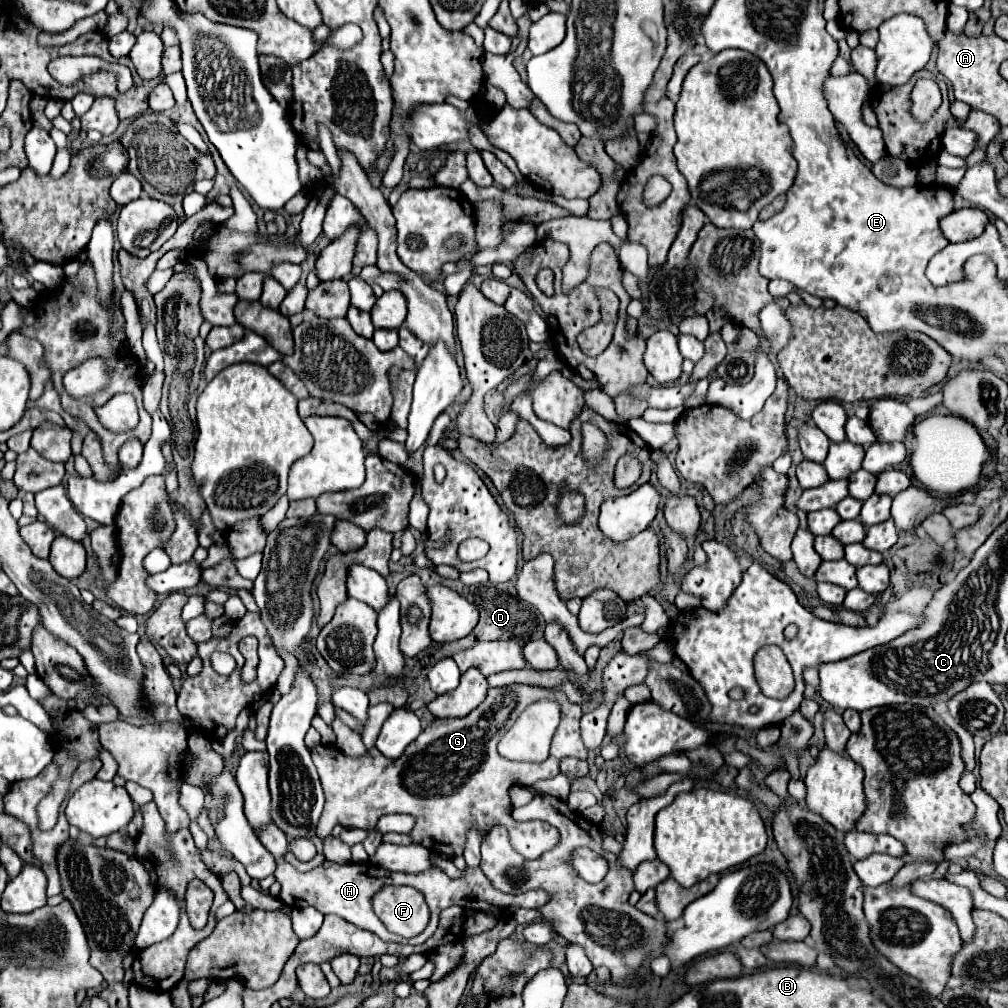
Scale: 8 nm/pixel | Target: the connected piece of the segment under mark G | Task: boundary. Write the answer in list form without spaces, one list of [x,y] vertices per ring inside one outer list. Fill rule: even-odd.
[[[512,684],[490,690],[486,700],[464,718],[436,718],[396,760],[388,760],[376,748],[368,750],[364,756],[350,758],[336,746],[314,746],[312,760],[318,768],[326,796],[324,812],[316,826],[316,836],[330,836],[336,824],[344,828],[370,830],[376,826],[378,818],[385,814],[412,814],[416,818],[416,826],[410,832],[414,842],[446,856],[458,856],[462,854],[466,830],[470,826],[478,826],[478,830],[484,834],[492,824],[510,822],[512,806],[508,790],[514,784],[512,780],[518,778],[518,782],[524,782],[524,786],[532,786],[538,780],[558,776],[558,762],[562,762],[562,758],[572,756],[586,760],[588,750],[580,738],[580,716],[582,708],[572,704],[562,690]],[[542,698],[558,700],[562,704],[562,722],[554,734],[548,760],[528,764],[502,758],[496,752],[496,744],[518,718],[518,714]]]

